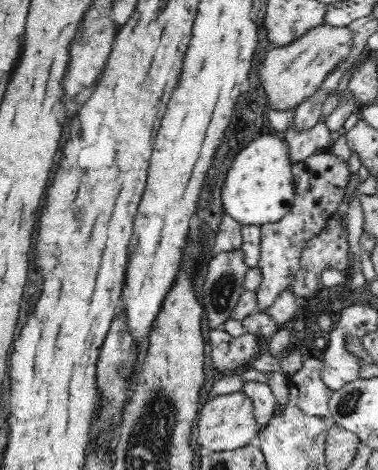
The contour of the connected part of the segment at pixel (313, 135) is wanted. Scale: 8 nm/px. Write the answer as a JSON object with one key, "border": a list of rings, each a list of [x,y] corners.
{"border":[[[324,122],[315,124],[308,130],[295,130],[290,126],[283,131],[284,142],[287,144],[287,153],[291,164],[306,160],[306,158],[317,152],[330,149],[332,145],[330,131]]]}

